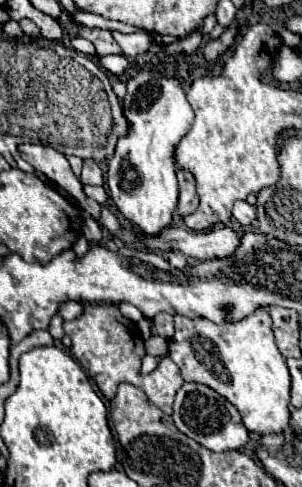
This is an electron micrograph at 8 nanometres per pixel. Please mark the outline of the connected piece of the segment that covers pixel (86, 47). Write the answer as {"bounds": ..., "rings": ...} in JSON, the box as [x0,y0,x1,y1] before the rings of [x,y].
{"bounds":[72,37,96,57],"rings":[[[84,37],[72,39],[72,45],[74,45],[76,51],[80,51],[80,53],[84,53],[84,55],[90,55],[90,57],[96,55],[96,49],[92,49],[92,43],[90,43],[88,39],[84,39]]]}

